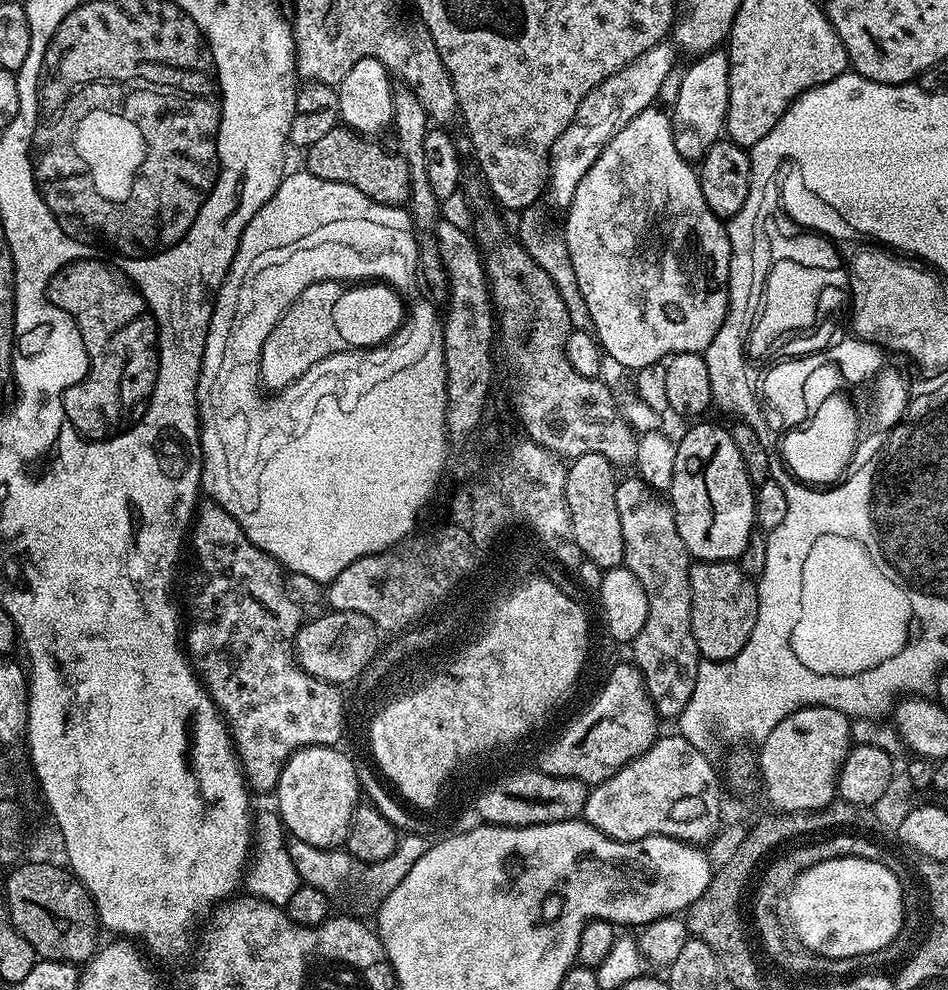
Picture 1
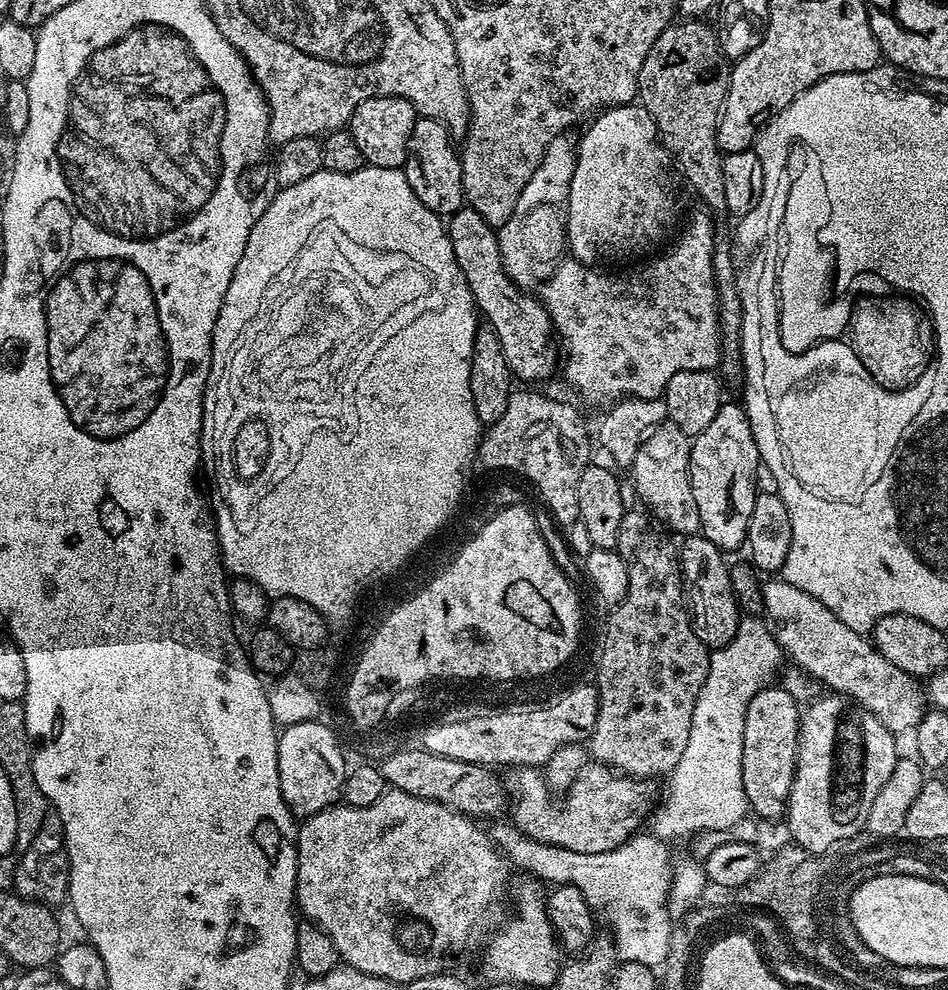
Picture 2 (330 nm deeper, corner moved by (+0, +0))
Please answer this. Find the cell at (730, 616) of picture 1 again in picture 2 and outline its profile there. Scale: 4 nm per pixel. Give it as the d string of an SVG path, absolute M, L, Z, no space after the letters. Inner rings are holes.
M695 534L685 535L679 541L678 555L686 607L694 634L698 634L700 641L710 650L726 646L736 637L742 613L730 582L729 561L724 561L725 553L704 535Z

